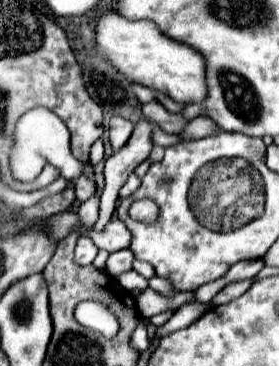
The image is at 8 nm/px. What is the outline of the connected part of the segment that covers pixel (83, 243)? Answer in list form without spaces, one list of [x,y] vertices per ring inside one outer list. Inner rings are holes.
[[[79,237],[75,247],[75,263],[89,265],[97,257],[97,245],[89,237]]]

